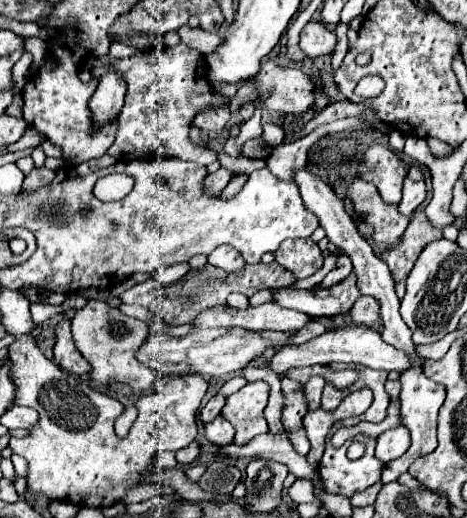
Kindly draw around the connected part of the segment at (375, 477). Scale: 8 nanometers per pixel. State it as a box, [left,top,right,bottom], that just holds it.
[319,435,383,497]

